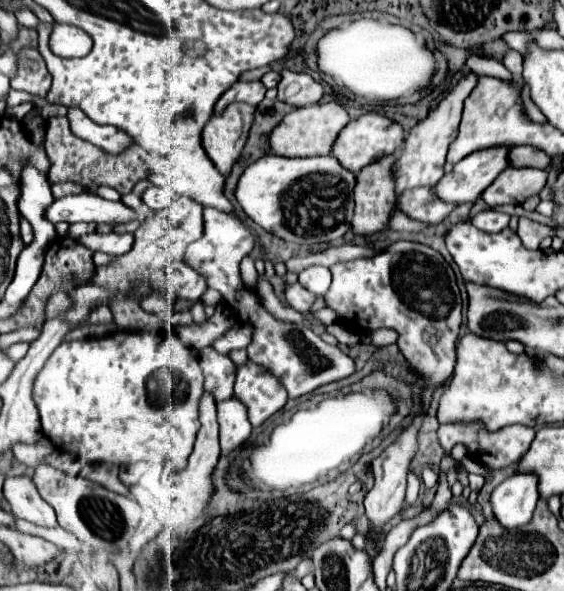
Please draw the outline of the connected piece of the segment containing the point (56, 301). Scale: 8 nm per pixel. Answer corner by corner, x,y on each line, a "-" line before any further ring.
54,295
54,299
50,299
50,303
48,303
48,319
58,317
58,313
68,309
70,305
72,305
72,301
66,301
66,295

